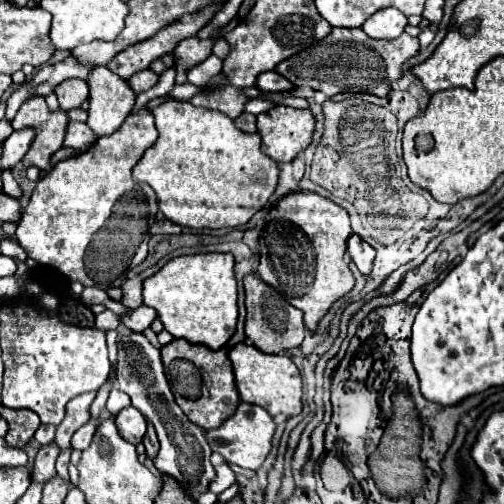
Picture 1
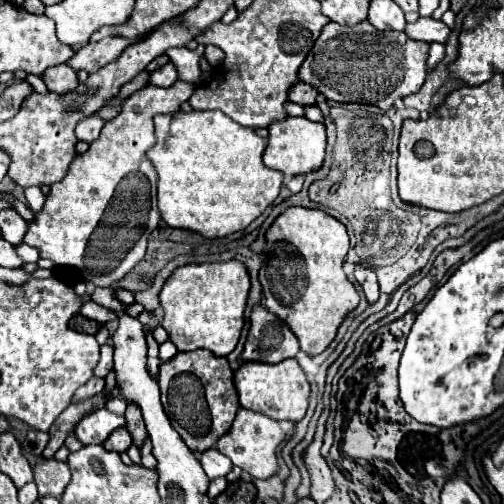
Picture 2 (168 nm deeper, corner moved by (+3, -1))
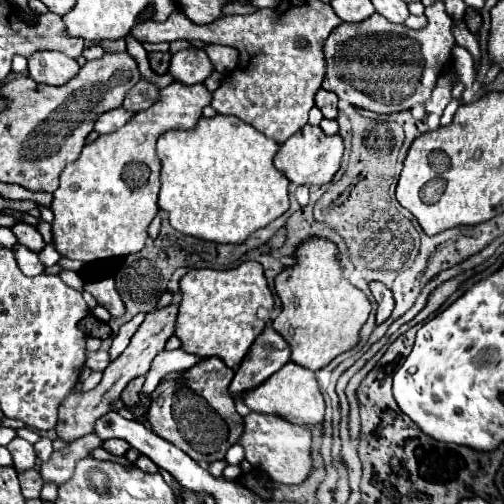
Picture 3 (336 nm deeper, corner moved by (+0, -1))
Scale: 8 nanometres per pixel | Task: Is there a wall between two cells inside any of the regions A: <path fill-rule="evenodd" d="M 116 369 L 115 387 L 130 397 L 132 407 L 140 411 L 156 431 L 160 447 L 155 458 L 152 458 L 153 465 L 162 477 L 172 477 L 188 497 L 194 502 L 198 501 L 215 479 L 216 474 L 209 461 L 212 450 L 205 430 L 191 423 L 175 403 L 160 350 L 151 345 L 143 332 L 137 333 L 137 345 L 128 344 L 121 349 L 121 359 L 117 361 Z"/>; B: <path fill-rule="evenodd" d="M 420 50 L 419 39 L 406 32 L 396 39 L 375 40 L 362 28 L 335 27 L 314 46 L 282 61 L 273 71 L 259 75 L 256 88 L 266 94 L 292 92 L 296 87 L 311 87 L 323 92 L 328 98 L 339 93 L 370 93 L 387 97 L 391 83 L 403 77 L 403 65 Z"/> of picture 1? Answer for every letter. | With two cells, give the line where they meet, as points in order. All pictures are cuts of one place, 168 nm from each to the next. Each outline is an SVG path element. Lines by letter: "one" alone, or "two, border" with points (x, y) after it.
A: one
B: two, border (274, 70), (288, 78), (296, 86)

